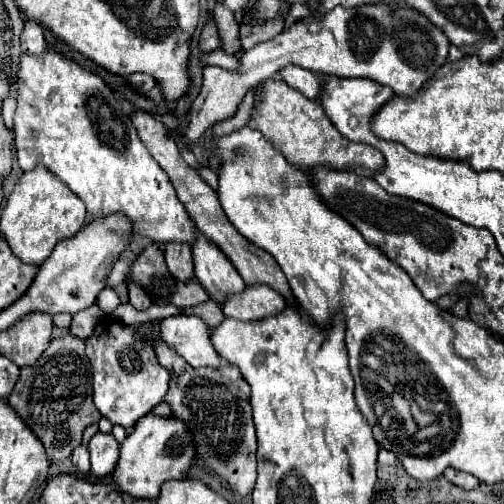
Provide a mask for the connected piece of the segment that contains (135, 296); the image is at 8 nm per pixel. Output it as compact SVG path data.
M129 286L129 302L131 302L137 310L145 310L145 308L151 306L149 296L147 296L141 288L135 288L135 286Z

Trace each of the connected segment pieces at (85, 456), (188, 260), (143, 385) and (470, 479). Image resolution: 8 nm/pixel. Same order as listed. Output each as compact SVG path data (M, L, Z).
M79 446L79 448L75 448L75 452L73 452L73 456L71 456L71 460L73 460L73 464L75 464L75 468L77 468L77 472L79 474L89 474L89 452L87 452L87 448L85 446Z
M171 244L171 248L167 248L165 252L165 262L169 272L183 284L191 282L193 276L193 256L191 256L191 248L181 248L181 244Z
M111 316L103 318L93 336L85 340L85 354L93 370L93 402L111 424L121 424L125 428L133 426L167 394L169 372L157 362L155 352L139 348L131 336L131 326L125 326Z
M455 468L443 472L443 476L445 476L451 484L455 484L455 486L459 486L459 488L463 488L463 490L475 490L475 488L481 484L473 474L459 472L459 470L455 470Z

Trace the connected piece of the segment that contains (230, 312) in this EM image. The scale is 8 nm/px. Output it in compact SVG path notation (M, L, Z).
M247 286L247 292L243 292L243 296L233 296L231 300L227 300L227 304L221 304L221 308L227 318L235 318L241 322L257 322L281 314L287 304L283 296L279 296L267 286Z

